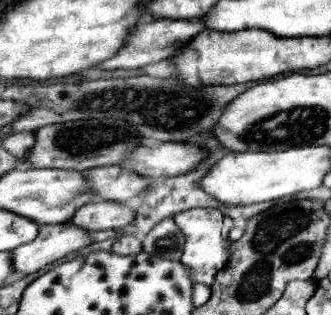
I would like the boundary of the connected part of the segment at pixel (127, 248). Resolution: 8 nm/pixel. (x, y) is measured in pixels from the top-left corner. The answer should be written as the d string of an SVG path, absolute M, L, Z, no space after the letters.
M123 234L119 236L115 242L113 242L113 248L111 248L115 254L121 254L121 256L131 256L131 254L139 254L141 252L141 242L131 236L131 234Z

